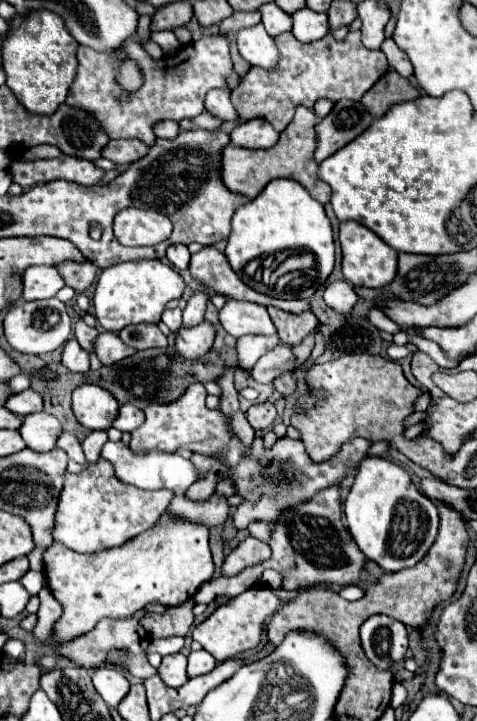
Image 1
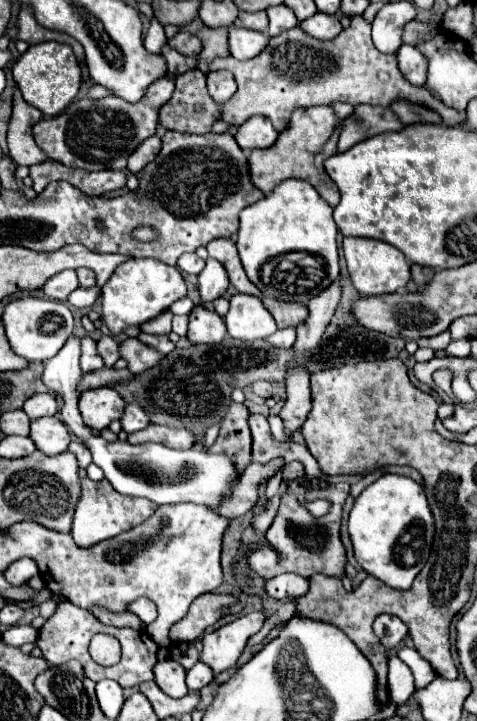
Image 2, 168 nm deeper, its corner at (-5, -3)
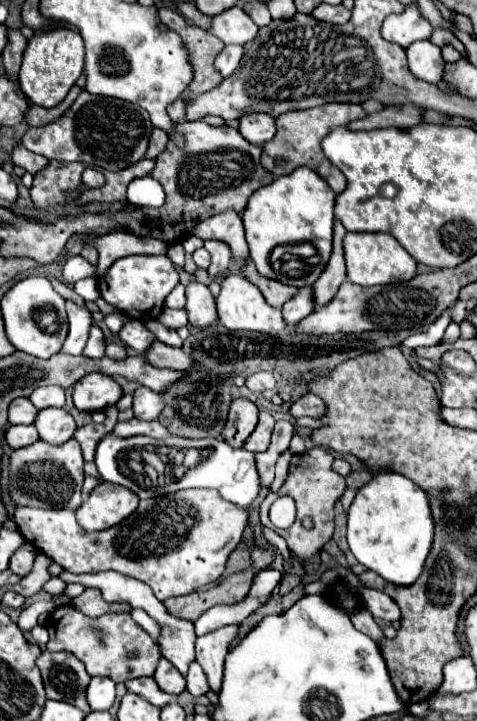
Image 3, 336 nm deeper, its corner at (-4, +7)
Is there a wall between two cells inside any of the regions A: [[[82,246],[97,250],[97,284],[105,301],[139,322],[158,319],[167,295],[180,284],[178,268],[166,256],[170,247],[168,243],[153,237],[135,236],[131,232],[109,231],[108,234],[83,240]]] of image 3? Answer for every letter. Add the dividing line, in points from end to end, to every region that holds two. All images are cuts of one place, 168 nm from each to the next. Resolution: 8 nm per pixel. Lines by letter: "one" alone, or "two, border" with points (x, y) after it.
A: two, border (165, 254), (138, 253), (119, 257), (98, 277)

